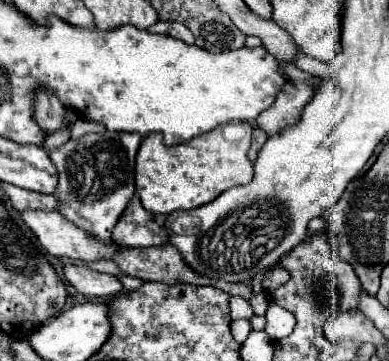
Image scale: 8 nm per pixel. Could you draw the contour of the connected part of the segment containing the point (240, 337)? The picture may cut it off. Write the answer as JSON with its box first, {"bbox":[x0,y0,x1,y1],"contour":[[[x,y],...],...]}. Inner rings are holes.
{"bbox":[231,319,251,343],"contour":[[[237,319],[237,321],[231,321],[231,333],[235,337],[237,343],[243,343],[247,339],[251,331],[251,323],[247,319]]]}

